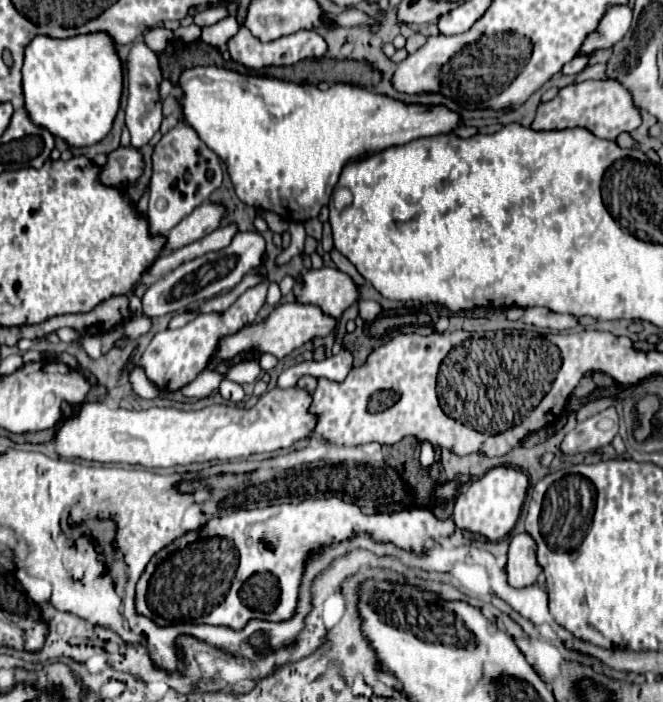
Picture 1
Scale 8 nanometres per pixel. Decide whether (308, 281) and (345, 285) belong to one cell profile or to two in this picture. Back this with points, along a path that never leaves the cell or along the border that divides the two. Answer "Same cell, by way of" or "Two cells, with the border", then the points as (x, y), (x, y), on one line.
Same cell, by way of (327, 290), (341, 283)

